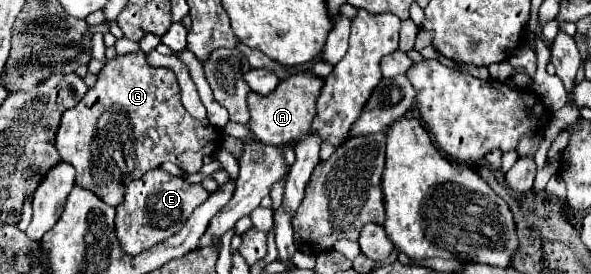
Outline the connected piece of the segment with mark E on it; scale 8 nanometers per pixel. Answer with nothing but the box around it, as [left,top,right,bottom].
[116,168,208,256]

